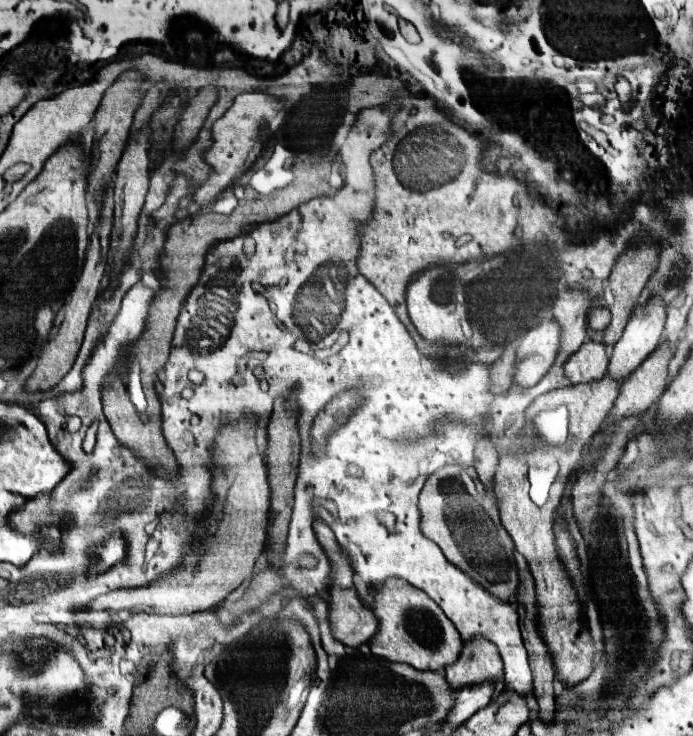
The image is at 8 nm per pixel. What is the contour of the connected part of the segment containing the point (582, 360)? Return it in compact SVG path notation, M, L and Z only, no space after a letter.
M586 340L578 352L574 352L564 364L566 376L570 384L594 382L606 374L608 368L608 348L606 344L598 344L594 340Z

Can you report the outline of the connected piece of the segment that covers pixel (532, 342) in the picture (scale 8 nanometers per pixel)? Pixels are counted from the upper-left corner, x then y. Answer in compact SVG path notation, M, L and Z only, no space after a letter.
M554 318L540 322L528 330L516 352L516 376L514 382L524 388L534 386L556 360L560 344L560 328Z

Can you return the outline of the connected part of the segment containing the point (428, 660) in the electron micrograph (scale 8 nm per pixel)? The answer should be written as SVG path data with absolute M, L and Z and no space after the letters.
M386 580L386 584L372 584L372 598L362 598L362 602L370 606L378 618L378 632L368 640L374 656L410 664L418 670L440 670L458 660L462 648L460 634L446 618L442 608L422 590L406 584L404 580Z

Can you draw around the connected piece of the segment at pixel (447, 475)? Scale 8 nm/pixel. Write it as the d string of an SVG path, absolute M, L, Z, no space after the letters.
M446 466L438 472L434 472L430 476L430 480L426 480L422 492L420 492L420 498L418 498L418 508L420 508L420 516L422 516L422 534L430 540L434 540L440 548L442 548L442 554L452 562L452 564L458 564L462 572L466 572L472 580L476 580L482 588L486 588L490 594L502 598L502 600L514 600L516 598L516 592L518 592L518 568L516 568L516 562L514 562L514 542L512 538L508 536L508 532L504 530L502 522L500 522L500 516L498 516L498 498L494 494L486 494L484 492L484 486L482 482L476 478L476 472L474 468L466 468L466 466Z

